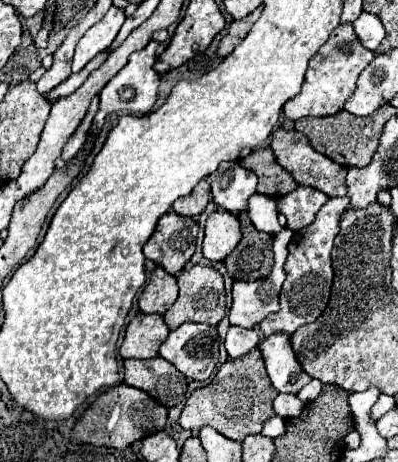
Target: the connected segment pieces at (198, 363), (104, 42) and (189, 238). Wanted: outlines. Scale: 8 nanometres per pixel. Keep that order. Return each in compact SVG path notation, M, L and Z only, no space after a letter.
M181 324L171 330L159 348L159 356L169 360L191 380L207 380L219 358L219 334L209 324Z
M111 6L107 14L97 24L93 24L79 40L73 56L73 72L79 72L89 60L93 60L101 50L105 50L109 42L113 42L113 38L117 36L117 30L121 28L123 22L125 10Z
M167 212L159 218L155 232L143 248L145 258L159 264L169 274L177 274L191 260L197 244L197 222Z

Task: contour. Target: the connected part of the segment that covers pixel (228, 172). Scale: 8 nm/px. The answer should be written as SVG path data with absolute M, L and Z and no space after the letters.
M221 162L221 166L209 176L213 202L229 212L243 212L247 198L255 194L257 174L245 170L239 162Z

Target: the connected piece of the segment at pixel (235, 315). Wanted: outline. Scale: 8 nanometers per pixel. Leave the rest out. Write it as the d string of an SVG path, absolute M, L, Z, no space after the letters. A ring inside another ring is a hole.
M283 228L277 236L275 236L275 242L273 242L273 252L275 252L275 264L273 264L273 272L263 278L263 280L255 280L255 282L243 282L243 280L237 280L233 284L233 306L231 306L231 312L229 312L229 322L231 324L237 324L237 326L243 326L243 328L253 328L257 326L263 318L267 318L271 312L277 312L279 310L279 290L287 278L287 272L285 272L285 260L287 260L287 244L291 240L293 232L289 228Z

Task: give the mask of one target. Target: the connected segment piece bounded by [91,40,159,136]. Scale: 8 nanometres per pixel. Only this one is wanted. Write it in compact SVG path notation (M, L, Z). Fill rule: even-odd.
M149 42L143 50L139 52L133 52L129 62L119 70L117 76L113 76L109 80L109 84L101 90L99 98L101 98L101 104L99 104L99 112L93 120L93 126L91 126L91 134L97 136L101 132L101 122L105 120L107 114L111 112L129 112L129 114L147 114L155 100L157 100L157 88L159 88L159 74L153 70L153 64L155 64L155 50L157 50L157 42Z

